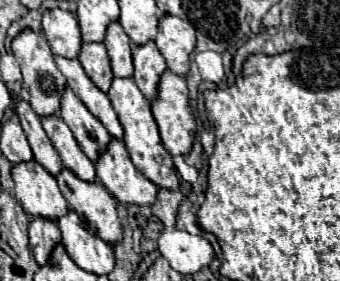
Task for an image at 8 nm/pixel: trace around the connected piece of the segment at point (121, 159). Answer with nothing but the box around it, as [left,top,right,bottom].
[96,140,158,206]

